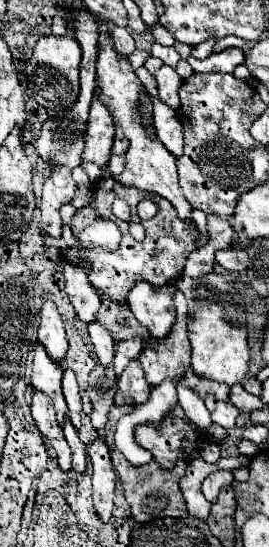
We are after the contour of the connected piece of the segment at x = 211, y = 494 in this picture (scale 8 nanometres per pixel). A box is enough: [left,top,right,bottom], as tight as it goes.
[203,470,233,502]

